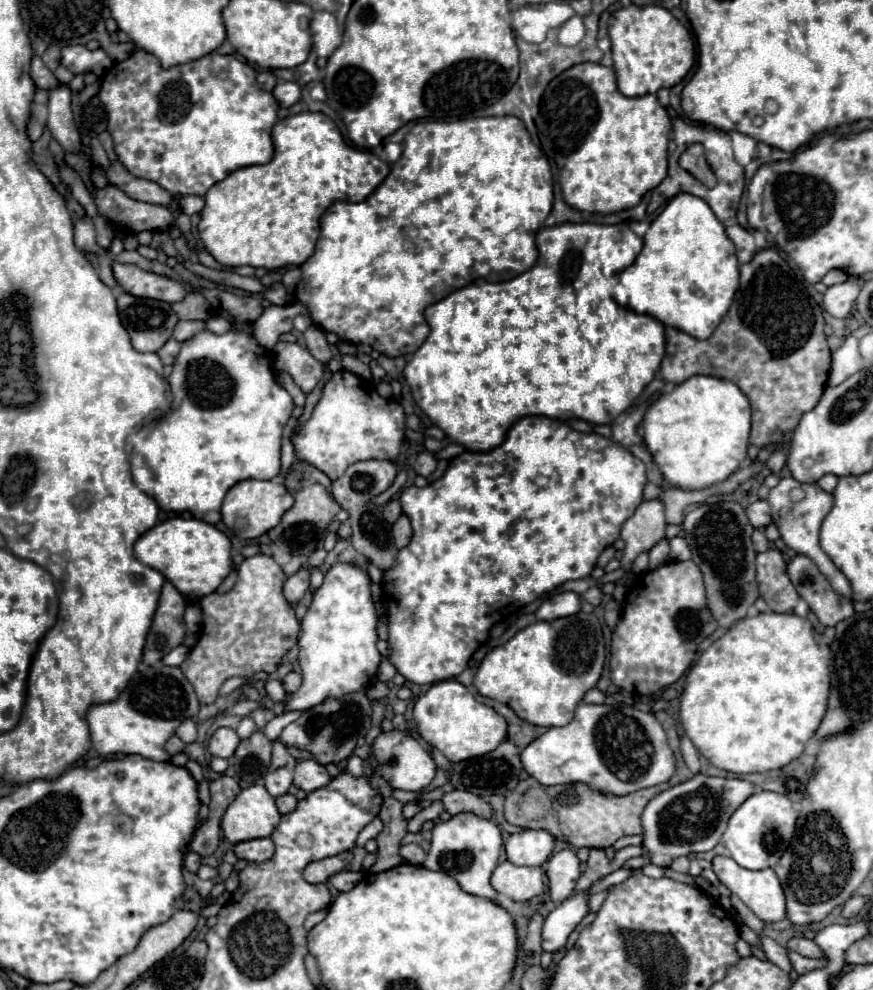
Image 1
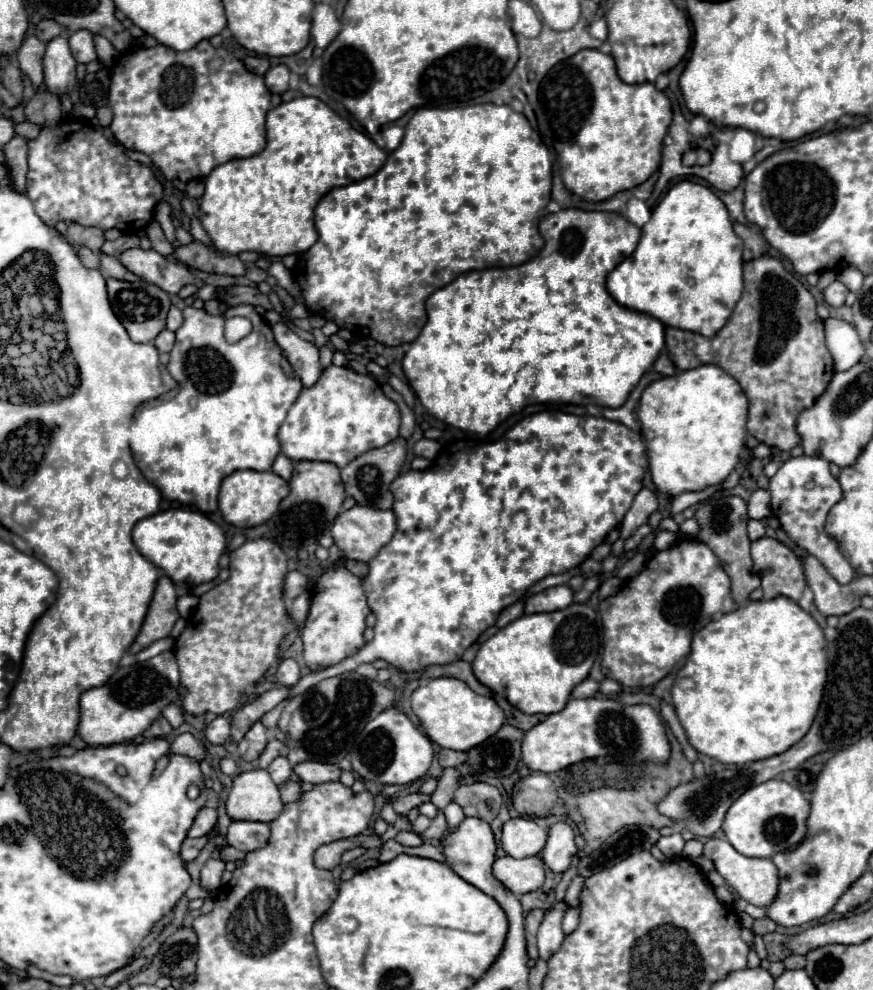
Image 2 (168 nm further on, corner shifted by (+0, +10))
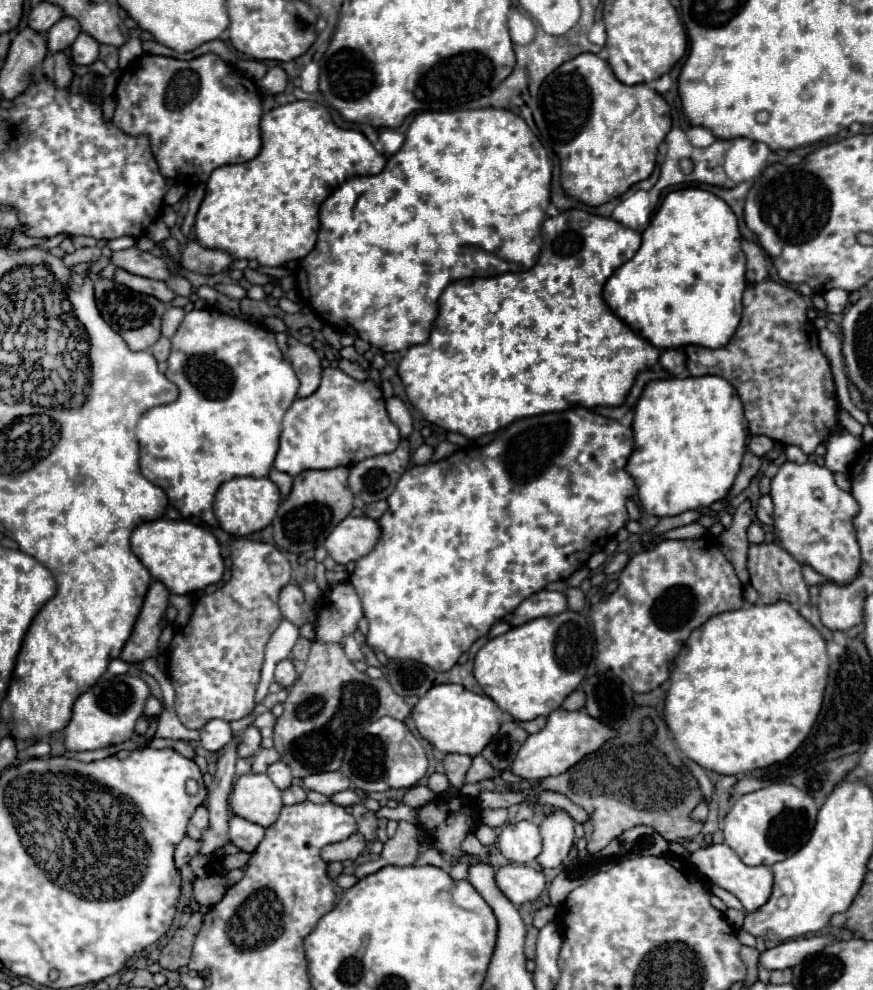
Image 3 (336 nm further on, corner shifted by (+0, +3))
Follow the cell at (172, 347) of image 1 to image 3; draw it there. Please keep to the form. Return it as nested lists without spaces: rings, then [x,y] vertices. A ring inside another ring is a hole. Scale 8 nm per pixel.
[[[160,337],[150,351],[152,351],[152,355],[154,355],[158,361],[166,361],[168,355],[170,355],[170,339],[168,339],[168,337]]]

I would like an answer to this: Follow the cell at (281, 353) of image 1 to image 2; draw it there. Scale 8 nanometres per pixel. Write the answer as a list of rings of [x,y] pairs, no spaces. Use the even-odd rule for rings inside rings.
[[[278,322],[272,326],[274,336],[282,352],[286,354],[288,362],[294,368],[294,374],[302,380],[304,388],[310,388],[316,384],[316,380],[322,374],[320,362],[318,362],[318,348],[306,340],[302,340],[298,334],[294,334],[284,322]]]

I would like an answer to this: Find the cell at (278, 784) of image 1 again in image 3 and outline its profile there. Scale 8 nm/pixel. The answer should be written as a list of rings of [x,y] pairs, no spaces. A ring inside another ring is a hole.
[[[276,761],[276,763],[272,763],[272,767],[268,767],[268,777],[272,779],[272,783],[278,789],[288,789],[290,787],[290,781],[292,781],[292,775],[290,775],[288,765],[282,763],[282,761]]]

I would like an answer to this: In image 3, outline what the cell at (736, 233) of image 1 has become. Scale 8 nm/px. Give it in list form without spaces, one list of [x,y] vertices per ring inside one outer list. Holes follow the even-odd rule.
[[[742,241],[742,251],[746,255],[746,279],[750,283],[766,279],[768,277],[768,269],[766,269],[766,255],[760,249],[760,245],[750,243],[750,241]]]

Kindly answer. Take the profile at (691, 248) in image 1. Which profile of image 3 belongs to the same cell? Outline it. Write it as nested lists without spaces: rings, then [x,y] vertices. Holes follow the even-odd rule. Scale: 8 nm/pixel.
[[[698,187],[678,189],[664,197],[652,223],[642,233],[642,247],[636,255],[618,267],[604,285],[604,301],[624,323],[660,349],[684,347],[690,343],[720,349],[734,335],[742,317],[744,271],[746,257],[740,249],[740,231],[732,209],[710,191]]]

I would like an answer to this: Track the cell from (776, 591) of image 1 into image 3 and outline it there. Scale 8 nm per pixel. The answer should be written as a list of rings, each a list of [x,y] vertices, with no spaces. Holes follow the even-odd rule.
[[[760,543],[760,545],[750,545],[748,551],[748,573],[750,573],[750,583],[758,591],[760,601],[770,605],[776,601],[788,601],[796,609],[808,603],[808,585],[802,577],[800,563],[784,551],[776,543]]]

